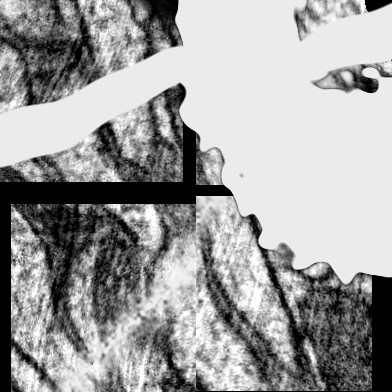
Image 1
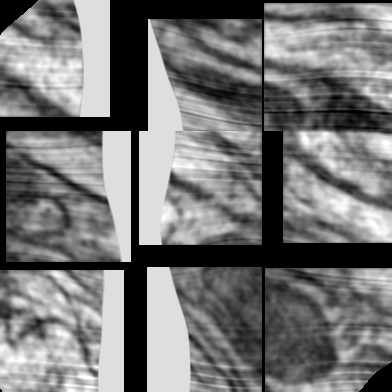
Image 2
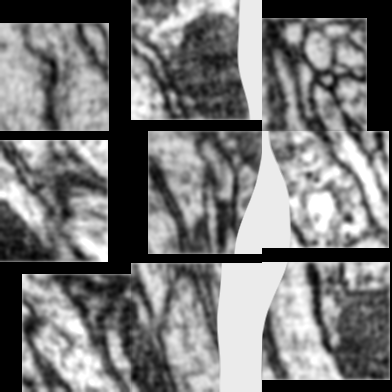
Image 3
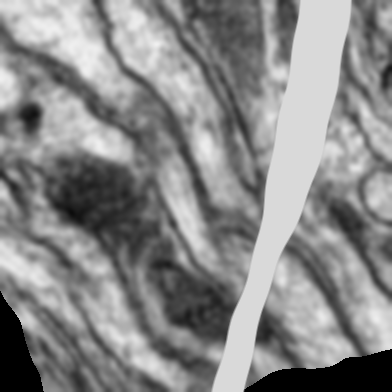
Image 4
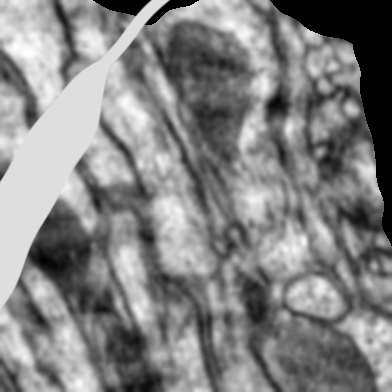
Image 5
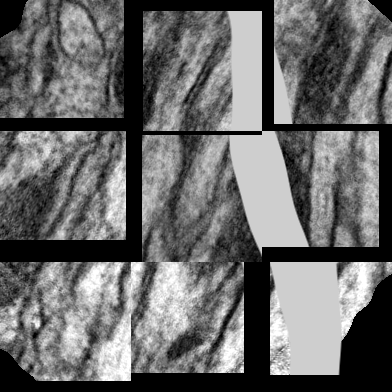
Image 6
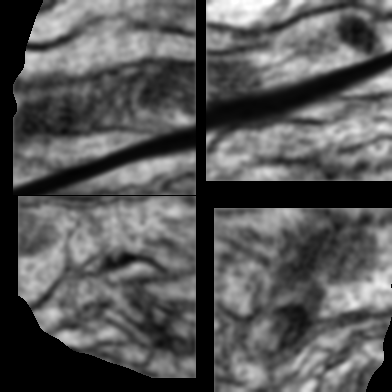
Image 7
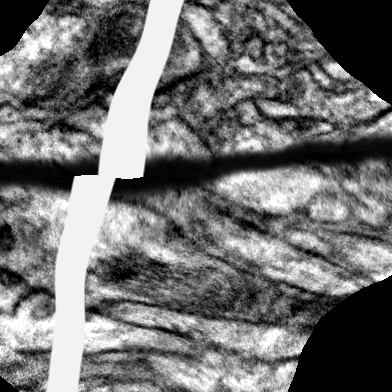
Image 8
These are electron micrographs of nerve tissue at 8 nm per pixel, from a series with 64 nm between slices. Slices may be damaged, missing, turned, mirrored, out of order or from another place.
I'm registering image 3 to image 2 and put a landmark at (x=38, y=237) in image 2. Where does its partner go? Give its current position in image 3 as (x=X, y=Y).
(x=381, y=241)

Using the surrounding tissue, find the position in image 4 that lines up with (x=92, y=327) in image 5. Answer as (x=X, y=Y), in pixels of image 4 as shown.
(x=146, y=287)

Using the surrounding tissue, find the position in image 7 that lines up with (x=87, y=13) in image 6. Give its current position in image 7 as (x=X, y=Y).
(x=68, y=239)

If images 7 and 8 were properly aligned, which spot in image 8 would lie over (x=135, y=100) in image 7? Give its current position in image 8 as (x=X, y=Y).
(x=225, y=289)

